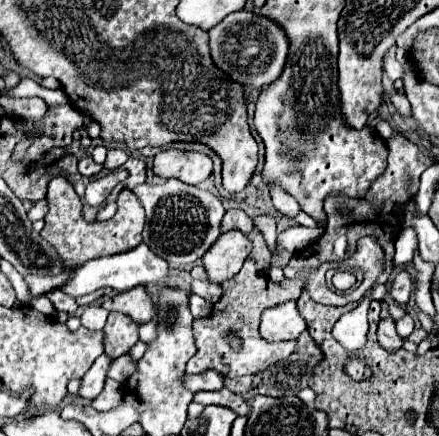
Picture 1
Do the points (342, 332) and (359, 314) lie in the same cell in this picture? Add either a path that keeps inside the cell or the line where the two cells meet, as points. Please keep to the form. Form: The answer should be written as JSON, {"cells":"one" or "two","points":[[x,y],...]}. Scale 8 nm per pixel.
{"cells":"one","points":[[350,324]]}

